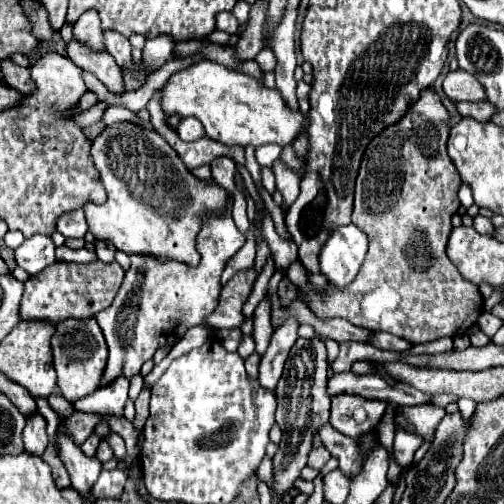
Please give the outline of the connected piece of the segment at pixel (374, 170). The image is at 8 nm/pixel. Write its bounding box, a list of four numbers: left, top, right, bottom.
[298,87,484,343]

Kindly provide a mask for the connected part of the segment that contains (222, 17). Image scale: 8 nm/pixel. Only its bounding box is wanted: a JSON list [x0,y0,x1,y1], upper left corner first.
[216,11,238,33]

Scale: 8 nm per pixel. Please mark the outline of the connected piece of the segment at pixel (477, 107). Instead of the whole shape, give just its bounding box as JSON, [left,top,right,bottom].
[456,101,496,121]

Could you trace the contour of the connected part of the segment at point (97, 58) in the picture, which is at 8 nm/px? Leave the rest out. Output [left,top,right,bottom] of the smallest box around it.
[66,37,124,93]

